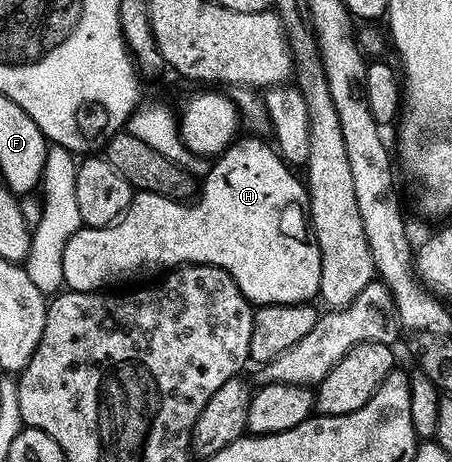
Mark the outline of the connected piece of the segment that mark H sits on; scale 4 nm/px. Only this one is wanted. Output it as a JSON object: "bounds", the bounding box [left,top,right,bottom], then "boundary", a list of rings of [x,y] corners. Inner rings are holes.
{"bounds":[62,136,320,306],"boundary":[[[241,136],[239,139],[233,140],[232,144],[212,161],[209,174],[202,179],[201,185],[204,186],[200,189],[200,198],[193,205],[184,205],[188,203],[175,197],[163,197],[157,193],[140,191],[133,196],[127,211],[118,220],[112,222],[111,225],[101,229],[81,227],[66,243],[66,251],[62,251],[64,285],[73,293],[94,293],[103,290],[105,287],[119,286],[116,285],[119,281],[132,281],[139,273],[152,273],[155,269],[171,271],[182,265],[213,265],[222,271],[226,271],[234,279],[234,283],[238,283],[242,295],[252,302],[253,306],[298,305],[311,302],[320,291],[320,249],[316,246],[310,232],[310,218],[306,212],[308,191],[305,182],[301,178],[299,181],[292,174],[295,172],[293,172],[289,164],[283,160],[279,152],[271,144],[268,146],[266,142],[259,141],[261,139],[259,136],[249,136],[244,138]]]}

